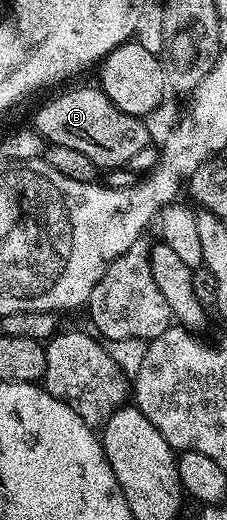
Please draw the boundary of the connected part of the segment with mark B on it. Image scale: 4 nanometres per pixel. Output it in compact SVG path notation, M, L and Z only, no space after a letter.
M99 86L72 88L62 93L38 109L30 124L49 145L70 146L86 154L100 170L131 165L135 156L147 153L152 140L151 130L144 125L147 123L139 116L126 114L126 110L118 110Z

